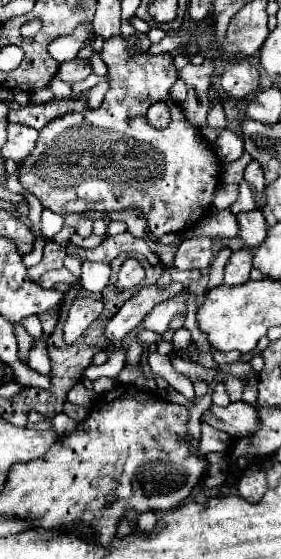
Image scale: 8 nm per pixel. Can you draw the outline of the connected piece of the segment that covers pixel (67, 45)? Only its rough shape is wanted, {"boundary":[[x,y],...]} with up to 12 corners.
{"boundary":[[86,25],[56,37],[48,53],[58,61],[68,61],[92,43]]}

